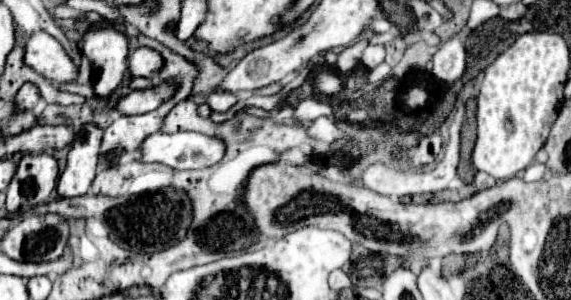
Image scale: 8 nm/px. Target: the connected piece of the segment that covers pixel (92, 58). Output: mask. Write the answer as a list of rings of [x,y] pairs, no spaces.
[[[112,21],[104,25],[94,25],[82,35],[82,51],[90,65],[96,69],[94,91],[98,97],[108,97],[114,93],[128,69],[128,39],[120,33]]]

